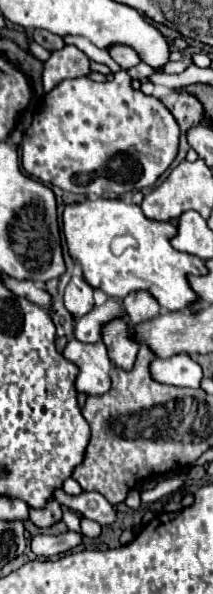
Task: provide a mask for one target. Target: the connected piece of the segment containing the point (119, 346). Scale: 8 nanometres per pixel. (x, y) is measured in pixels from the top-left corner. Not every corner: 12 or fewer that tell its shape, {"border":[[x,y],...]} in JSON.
{"border":[[114,320],[102,328],[102,340],[114,366],[134,368],[138,344],[128,324]]}

